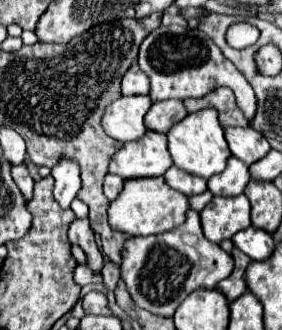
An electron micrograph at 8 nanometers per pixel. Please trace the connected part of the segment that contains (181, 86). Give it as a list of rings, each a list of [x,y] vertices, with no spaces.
[[[169,25],[157,27],[153,33],[145,37],[139,49],[139,67],[151,79],[151,93],[153,101],[161,99],[189,99],[189,97],[203,97],[215,87],[229,87],[235,93],[239,109],[245,113],[247,119],[253,119],[257,109],[257,99],[253,87],[247,79],[233,67],[229,59],[223,59],[223,53],[203,31],[189,29],[183,25]]]

